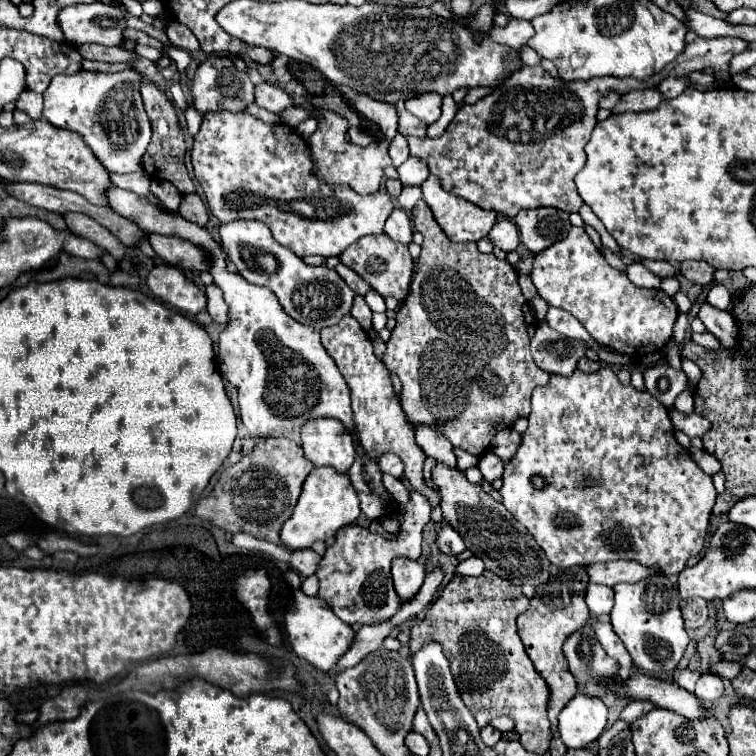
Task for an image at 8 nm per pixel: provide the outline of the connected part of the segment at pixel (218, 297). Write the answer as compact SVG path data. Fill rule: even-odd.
M208 285L206 287L206 297L208 297L208 313L210 317L220 323L220 325L228 325L228 305L224 303L224 293L218 285Z

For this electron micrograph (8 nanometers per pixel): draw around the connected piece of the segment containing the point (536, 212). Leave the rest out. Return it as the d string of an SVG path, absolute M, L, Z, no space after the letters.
M552 207L524 209L514 217L514 223L518 225L522 243L530 251L538 253L568 235L570 231L568 215L570 213Z

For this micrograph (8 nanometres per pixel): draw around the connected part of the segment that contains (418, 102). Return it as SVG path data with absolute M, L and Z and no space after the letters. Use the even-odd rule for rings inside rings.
M424 93L424 95L416 95L408 101L404 101L404 107L416 115L418 119L422 119L424 123L432 125L434 121L440 119L440 111L442 111L442 97L438 93Z

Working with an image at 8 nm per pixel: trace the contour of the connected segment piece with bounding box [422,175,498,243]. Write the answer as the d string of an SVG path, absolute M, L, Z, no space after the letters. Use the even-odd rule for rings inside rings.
M430 175L422 183L422 199L432 209L434 219L448 239L456 243L484 239L498 217L496 211L482 211L474 203L446 193L440 187L440 179L436 175Z

